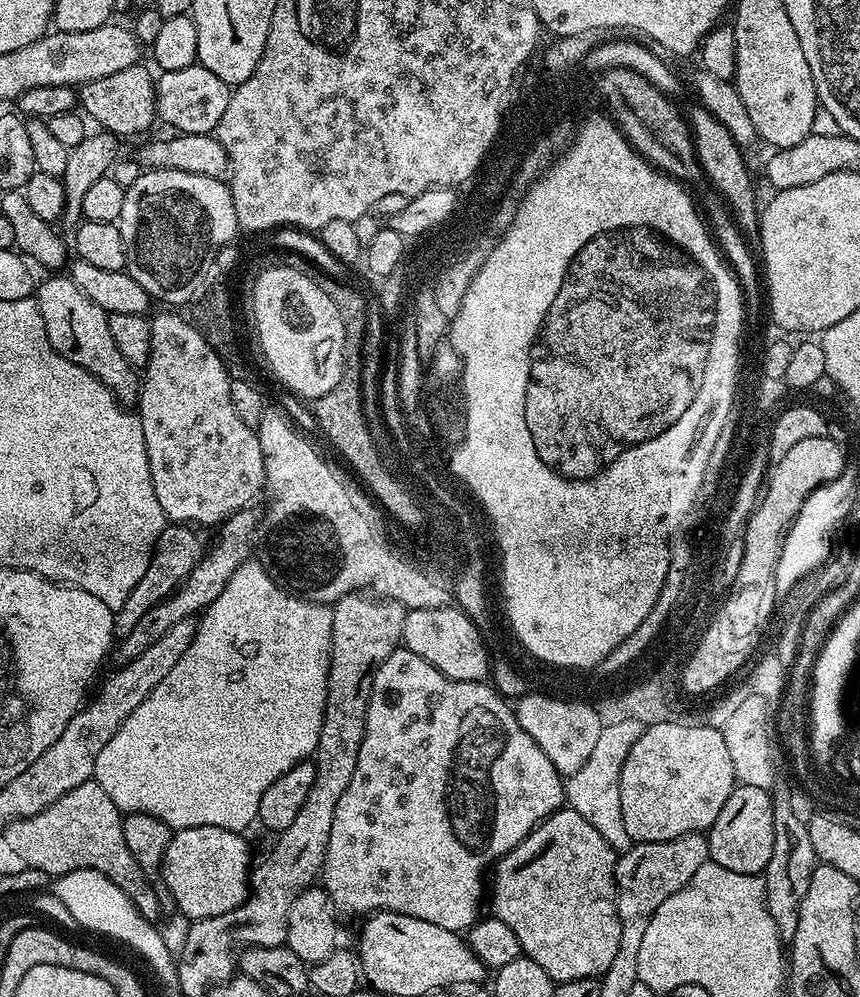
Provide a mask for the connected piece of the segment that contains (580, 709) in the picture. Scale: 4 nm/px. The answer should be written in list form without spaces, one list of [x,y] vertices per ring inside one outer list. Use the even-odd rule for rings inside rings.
[[[536,690],[529,691],[528,695],[515,701],[514,711],[526,734],[530,734],[534,742],[538,742],[538,746],[548,755],[550,762],[554,762],[561,776],[567,778],[582,769],[586,758],[593,753],[602,727],[602,719],[600,720],[599,714],[591,708],[591,703],[556,696],[543,696]]]

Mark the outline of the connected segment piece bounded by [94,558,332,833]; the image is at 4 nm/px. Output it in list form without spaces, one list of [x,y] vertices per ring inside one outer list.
[[[250,558],[246,562],[242,562],[242,566],[238,566],[238,570],[234,570],[234,574],[230,577],[230,582],[226,582],[226,590],[222,590],[222,594],[218,594],[218,598],[214,598],[214,602],[210,607],[204,609],[196,627],[196,634],[190,642],[190,646],[178,658],[178,662],[174,662],[174,670],[170,670],[170,674],[166,674],[166,678],[162,678],[162,682],[158,682],[158,686],[146,698],[146,702],[142,702],[142,706],[138,706],[138,710],[134,710],[134,714],[130,714],[130,718],[126,718],[126,722],[122,722],[118,734],[114,734],[114,738],[110,738],[110,742],[106,742],[106,746],[102,746],[102,754],[98,754],[98,762],[94,766],[94,779],[100,783],[102,790],[106,790],[106,794],[110,794],[114,806],[118,806],[121,813],[148,812],[154,818],[160,819],[162,823],[168,824],[168,827],[172,830],[193,828],[194,826],[222,826],[231,832],[243,833],[245,831],[244,828],[250,827],[252,820],[254,824],[254,821],[258,817],[258,806],[262,802],[262,794],[266,794],[266,790],[270,790],[271,784],[278,782],[278,778],[282,778],[282,774],[286,774],[286,770],[290,770],[296,764],[309,759],[315,753],[318,742],[320,741],[322,718],[326,710],[328,663],[330,662],[330,654],[332,653],[332,608],[327,604],[316,604],[313,600],[305,600],[299,595],[289,592],[287,587],[277,584],[268,575],[267,567],[259,559],[257,560],[256,558]]]

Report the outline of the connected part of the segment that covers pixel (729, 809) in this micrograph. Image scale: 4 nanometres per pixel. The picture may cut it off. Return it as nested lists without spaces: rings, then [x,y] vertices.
[[[744,784],[733,788],[730,798],[726,798],[726,806],[722,806],[706,835],[711,863],[726,866],[726,870],[734,870],[734,874],[763,873],[770,862],[770,854],[774,854],[772,792]]]

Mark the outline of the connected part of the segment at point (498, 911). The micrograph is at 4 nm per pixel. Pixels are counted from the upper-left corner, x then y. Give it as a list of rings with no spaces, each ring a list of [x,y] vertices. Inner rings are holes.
[[[565,806],[547,816],[525,840],[514,846],[514,850],[496,861],[491,873],[491,911],[499,920],[506,922],[514,934],[518,934],[521,953],[538,962],[538,966],[550,974],[552,981],[599,978],[610,962],[614,962],[614,954],[618,954],[618,938],[622,938],[616,909],[617,859],[618,853],[605,838],[580,813]]]

